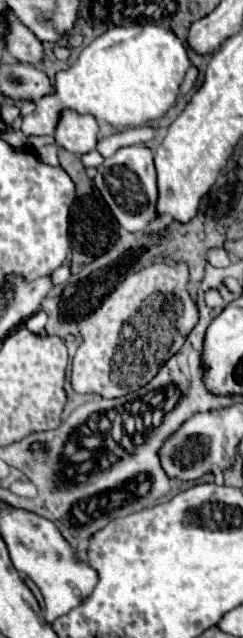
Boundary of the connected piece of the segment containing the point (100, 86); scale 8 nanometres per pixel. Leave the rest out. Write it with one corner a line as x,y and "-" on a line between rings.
129,25
129,27
107,29
105,33
95,37
95,41
91,41
87,47
83,47
83,51
79,53
73,65
55,73
53,91
47,97
41,97
37,101
37,109
31,115
23,117
21,131
27,137
53,135
61,113
67,109
79,115
93,115
97,121
105,121
121,129
147,125
149,121
161,119
173,105
177,105
177,99
181,95
179,85
189,67
191,67
191,61
189,61
187,49
183,41
175,33
171,33
171,29
163,29
159,25

